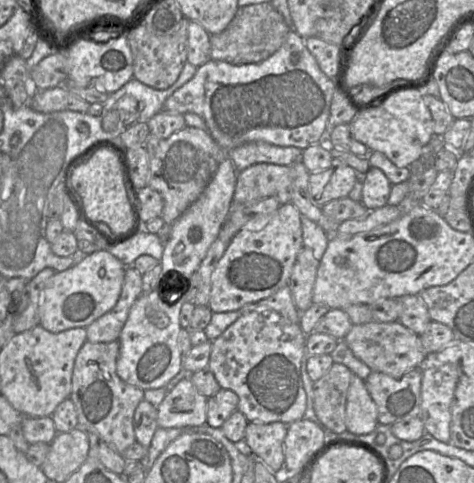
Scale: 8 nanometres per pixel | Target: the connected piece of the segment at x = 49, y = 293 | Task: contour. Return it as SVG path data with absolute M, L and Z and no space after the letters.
M101 250L83 255L72 267L56 272L40 292L38 325L52 333L87 327L117 304L126 269L109 250Z

